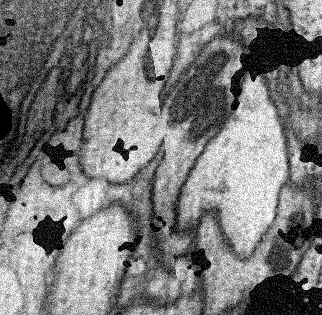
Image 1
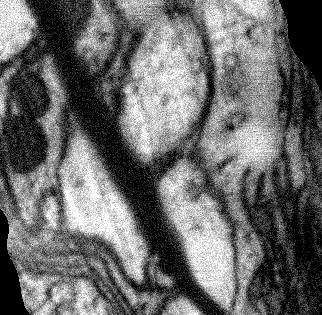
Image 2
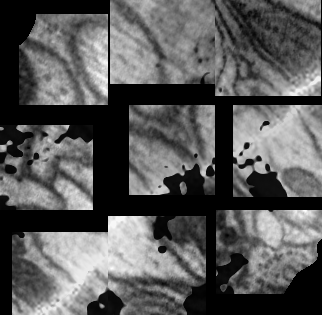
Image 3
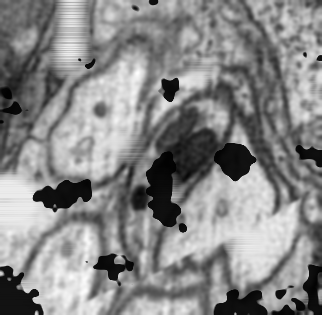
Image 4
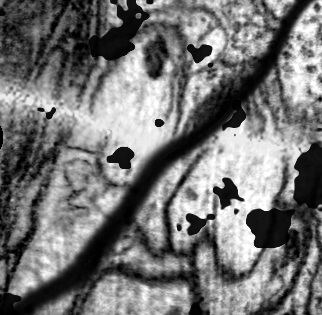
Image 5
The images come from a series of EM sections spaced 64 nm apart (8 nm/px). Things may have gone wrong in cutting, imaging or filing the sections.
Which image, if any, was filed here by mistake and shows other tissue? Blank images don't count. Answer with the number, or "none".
none

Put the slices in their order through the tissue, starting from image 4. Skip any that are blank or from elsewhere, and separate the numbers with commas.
4, 5, 1, 3, 2

